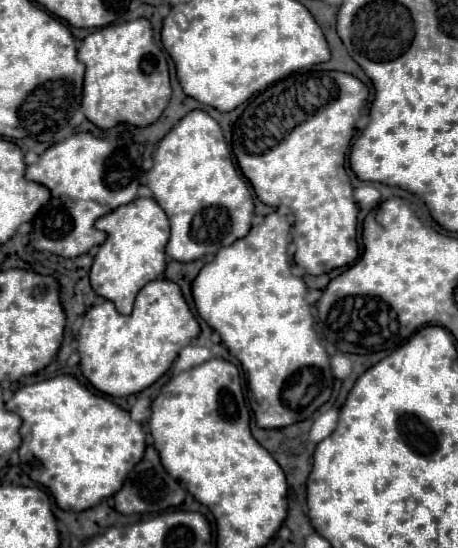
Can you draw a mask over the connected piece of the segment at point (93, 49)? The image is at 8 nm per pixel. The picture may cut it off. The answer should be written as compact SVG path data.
M147 19L97 29L81 41L77 59L85 63L81 111L103 131L119 123L149 127L161 117L171 99L167 55L153 43L153 31Z

